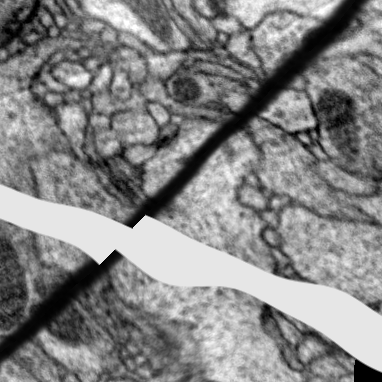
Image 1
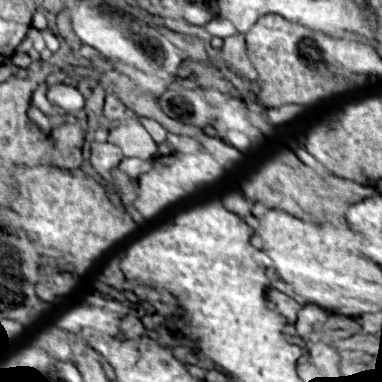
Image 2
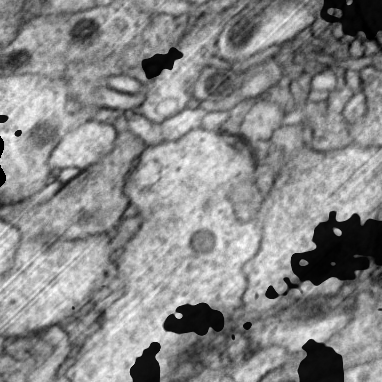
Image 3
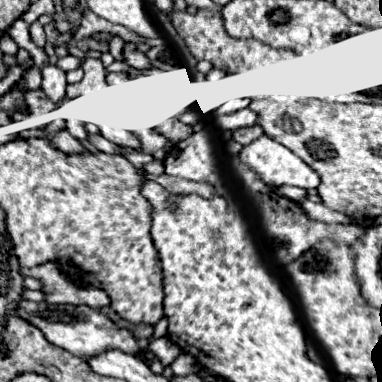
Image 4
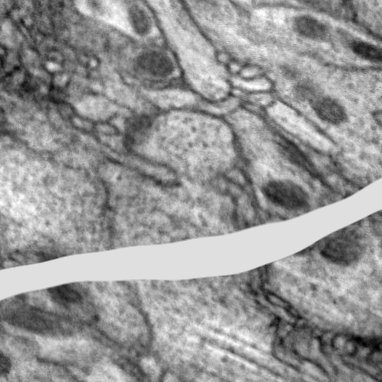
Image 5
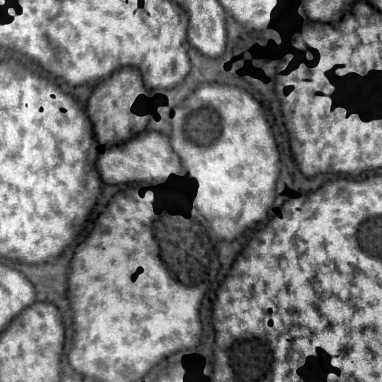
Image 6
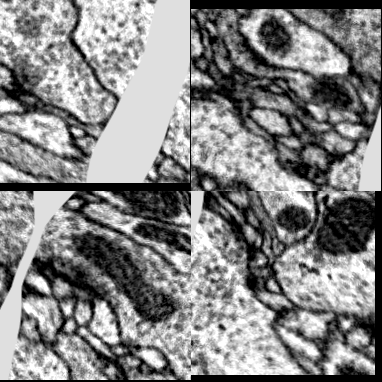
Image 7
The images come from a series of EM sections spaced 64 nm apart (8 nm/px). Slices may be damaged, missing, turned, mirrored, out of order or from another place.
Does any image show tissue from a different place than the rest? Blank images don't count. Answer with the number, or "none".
6

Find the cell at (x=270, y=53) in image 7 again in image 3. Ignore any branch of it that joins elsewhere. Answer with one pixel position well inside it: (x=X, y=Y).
(x=272, y=21)

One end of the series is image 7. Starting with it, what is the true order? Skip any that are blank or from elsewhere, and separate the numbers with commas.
7, 5, 4, 3, 2, 1

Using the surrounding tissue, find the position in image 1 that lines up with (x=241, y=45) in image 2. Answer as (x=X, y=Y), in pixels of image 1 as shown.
(x=247, y=40)

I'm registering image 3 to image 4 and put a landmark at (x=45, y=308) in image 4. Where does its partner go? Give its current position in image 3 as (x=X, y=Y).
(x=347, y=300)

